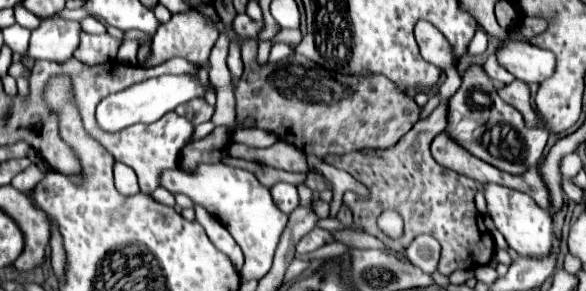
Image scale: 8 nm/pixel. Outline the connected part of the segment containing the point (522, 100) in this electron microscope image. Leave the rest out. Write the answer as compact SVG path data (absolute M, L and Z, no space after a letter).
M514 79L510 85L498 89L498 93L504 101L508 101L512 107L516 107L522 113L528 127L534 127L538 123L538 115L532 109L532 103L530 103L530 89L524 81Z

